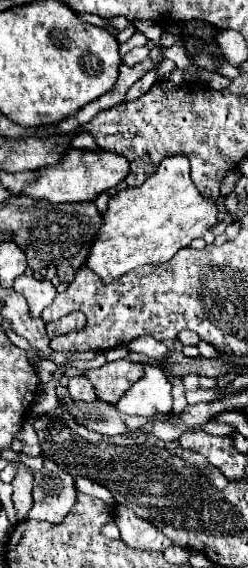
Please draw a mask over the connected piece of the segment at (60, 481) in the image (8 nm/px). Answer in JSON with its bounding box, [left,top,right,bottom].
[28,460,75,524]

